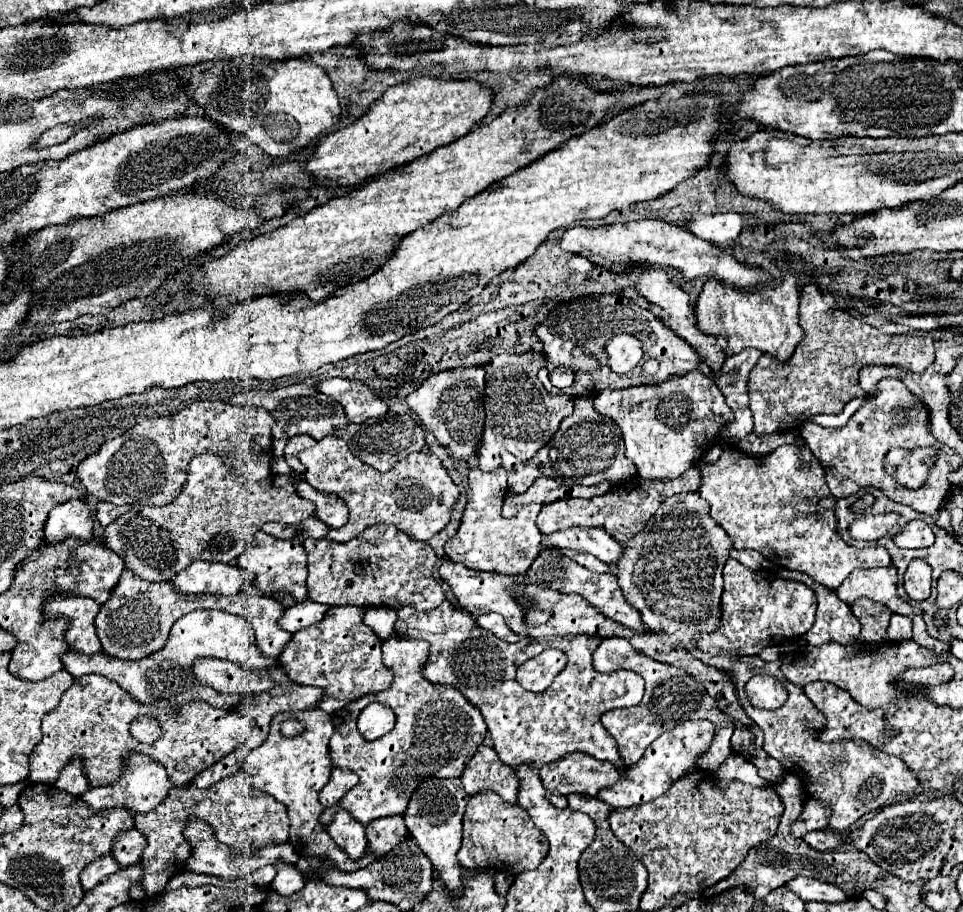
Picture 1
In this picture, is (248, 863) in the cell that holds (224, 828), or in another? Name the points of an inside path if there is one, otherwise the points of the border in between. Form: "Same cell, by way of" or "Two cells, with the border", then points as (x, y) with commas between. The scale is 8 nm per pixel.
Two cells, with the border (206, 822), (213, 829), (214, 837), (219, 842), (225, 844), (225, 846), (228, 846), (234, 857), (242, 856), (248, 851), (259, 851), (262, 848)

